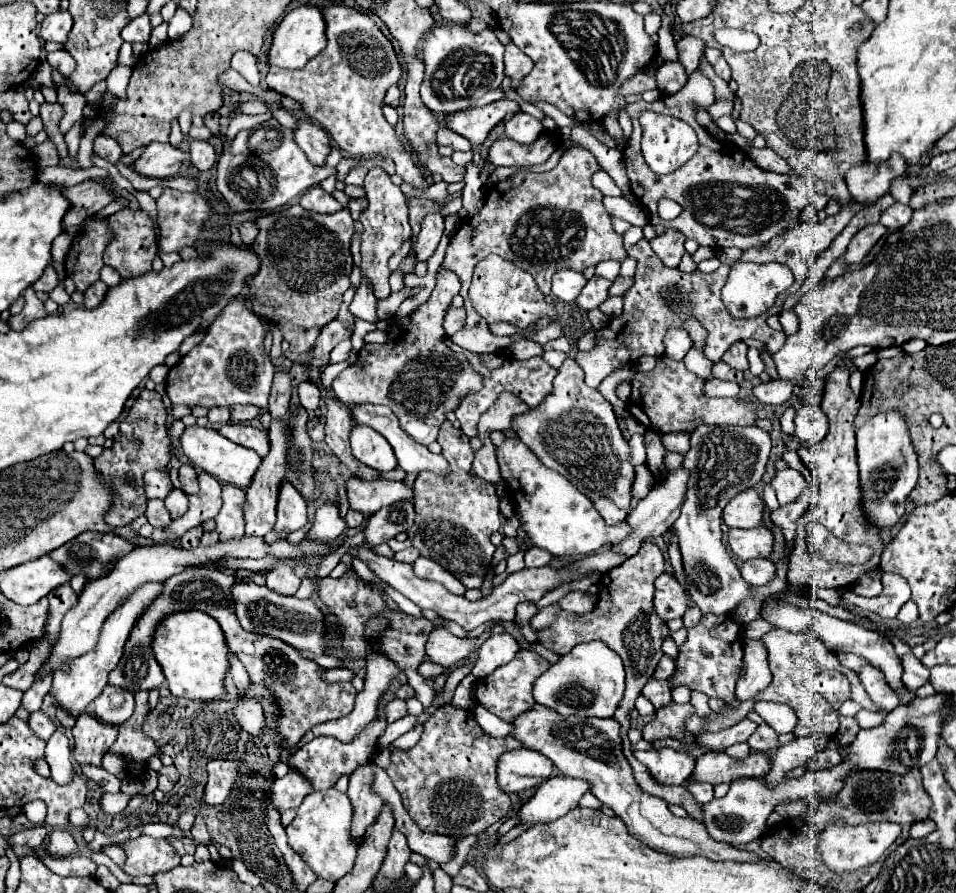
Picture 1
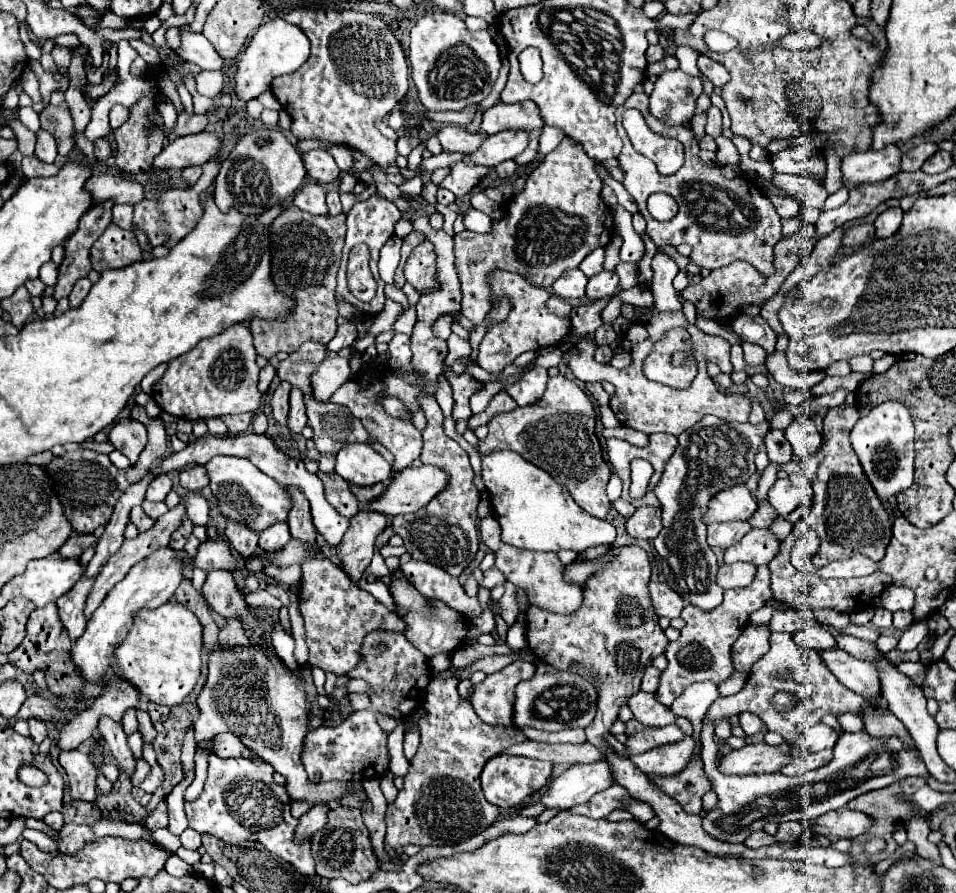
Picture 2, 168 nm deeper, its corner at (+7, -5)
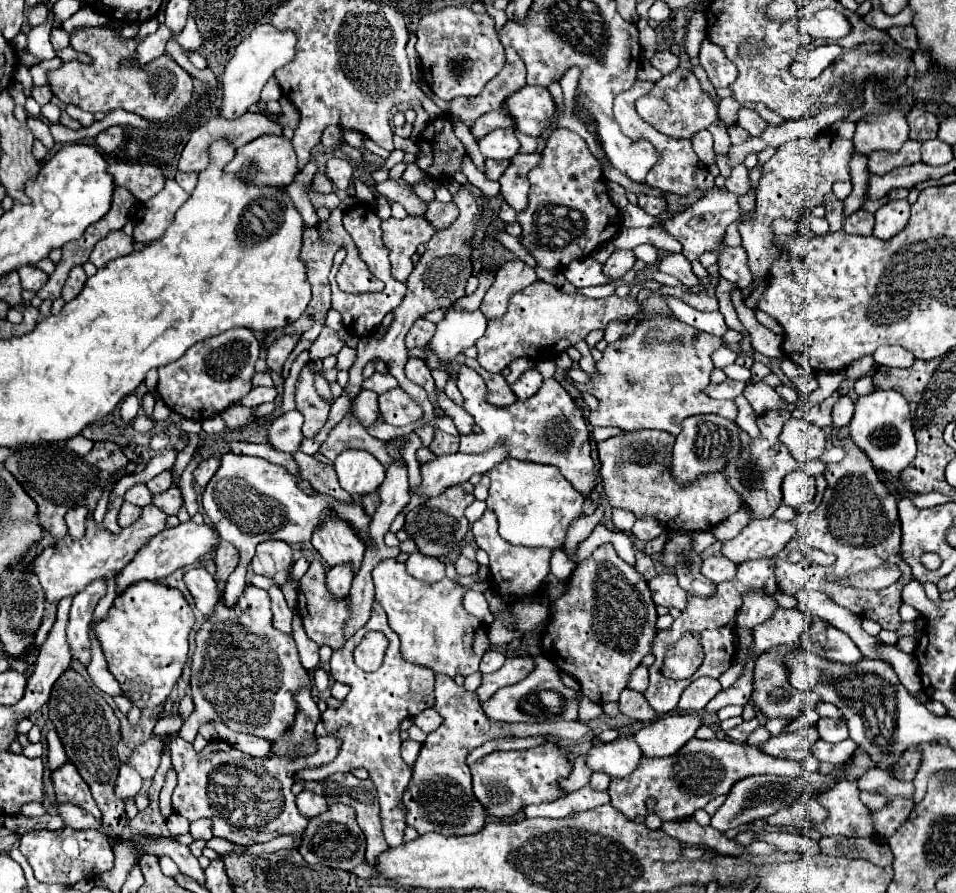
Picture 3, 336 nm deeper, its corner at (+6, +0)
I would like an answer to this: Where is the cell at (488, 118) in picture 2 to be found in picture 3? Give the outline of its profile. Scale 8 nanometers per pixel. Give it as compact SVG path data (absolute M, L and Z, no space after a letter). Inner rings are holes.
M523 86L509 96L505 108L513 116L517 130L529 136L541 136L557 114L557 104L545 86Z

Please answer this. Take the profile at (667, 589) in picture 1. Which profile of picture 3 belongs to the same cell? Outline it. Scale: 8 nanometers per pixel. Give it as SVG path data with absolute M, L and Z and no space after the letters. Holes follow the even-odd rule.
M673 572L657 574L649 582L649 588L655 604L661 604L665 608L679 608L679 610L687 606L687 592L677 584L677 576Z

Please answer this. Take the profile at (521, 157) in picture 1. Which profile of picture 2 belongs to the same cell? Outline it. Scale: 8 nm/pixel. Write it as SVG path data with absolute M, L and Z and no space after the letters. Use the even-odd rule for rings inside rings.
M504 161L504 163L498 163L494 169L496 169L498 177L502 177L502 179L510 179L510 177L516 173L518 165L516 165L516 161Z

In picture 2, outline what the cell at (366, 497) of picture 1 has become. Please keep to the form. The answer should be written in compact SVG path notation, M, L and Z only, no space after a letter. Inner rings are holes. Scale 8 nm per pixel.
M432 465L422 467L408 467L404 471L396 471L384 493L372 503L368 503L368 511L378 511L384 515L400 515L400 513L414 513L424 507L434 495L438 495L448 477L442 469Z

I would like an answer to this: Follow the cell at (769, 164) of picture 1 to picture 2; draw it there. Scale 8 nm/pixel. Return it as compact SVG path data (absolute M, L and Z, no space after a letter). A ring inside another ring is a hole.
M774 173L772 175L774 185L778 185L780 189L784 189L786 193L790 193L792 197L796 197L796 201L802 207L818 207L822 209L828 193L822 185L818 185L816 181L808 181L808 177L802 175L784 175L784 173Z

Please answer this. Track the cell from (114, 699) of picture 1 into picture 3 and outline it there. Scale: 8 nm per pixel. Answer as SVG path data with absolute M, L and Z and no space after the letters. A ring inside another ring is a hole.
M121 764L119 768L119 776L117 776L117 784L115 784L115 796L119 800L133 800L139 790L141 790L141 776L129 766L129 764Z

